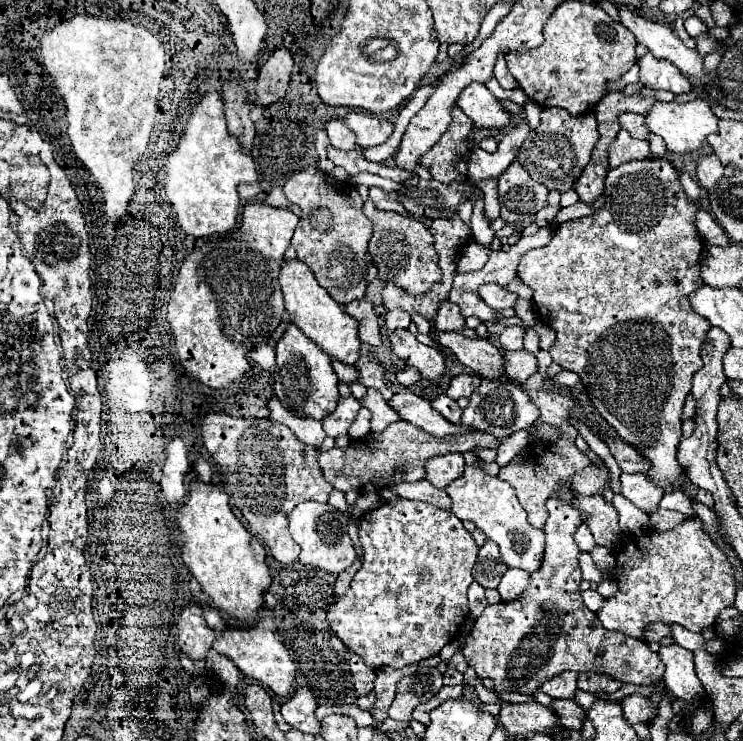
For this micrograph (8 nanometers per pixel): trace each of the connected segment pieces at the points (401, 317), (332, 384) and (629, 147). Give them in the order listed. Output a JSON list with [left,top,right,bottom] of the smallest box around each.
[[386,308,410,334],[274,324,338,420],[608,130,650,168]]

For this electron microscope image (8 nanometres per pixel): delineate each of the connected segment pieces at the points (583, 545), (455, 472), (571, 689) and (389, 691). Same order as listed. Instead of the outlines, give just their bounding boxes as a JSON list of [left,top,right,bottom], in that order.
[[574,524,596,552],[426,454,464,488],[540,672,576,698],[370,664,418,722]]

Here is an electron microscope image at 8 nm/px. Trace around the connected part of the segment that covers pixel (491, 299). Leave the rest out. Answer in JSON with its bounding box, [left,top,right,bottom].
[478,282,518,310]

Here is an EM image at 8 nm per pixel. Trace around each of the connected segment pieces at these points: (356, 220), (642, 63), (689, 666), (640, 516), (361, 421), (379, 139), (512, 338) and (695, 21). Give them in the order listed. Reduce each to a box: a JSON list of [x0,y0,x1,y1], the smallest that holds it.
[[284,166,372,304],[638,52,692,94],[658,644,705,704],[612,494,648,534],[348,408,372,440],[344,112,394,148],[500,326,526,350],[686,16,708,38]]

